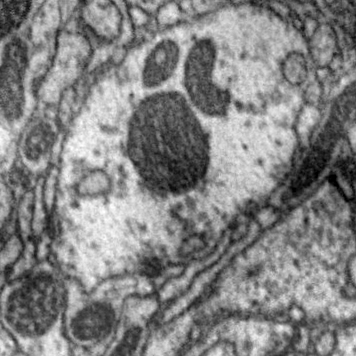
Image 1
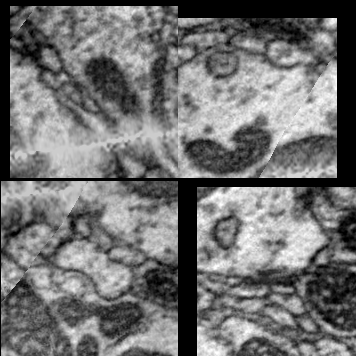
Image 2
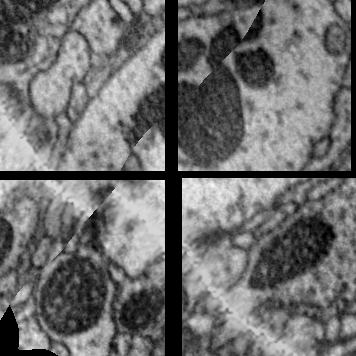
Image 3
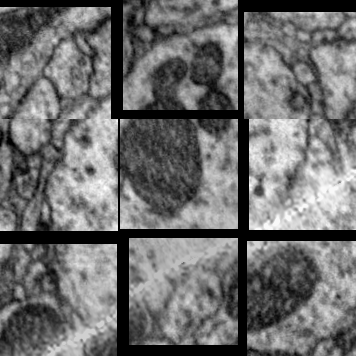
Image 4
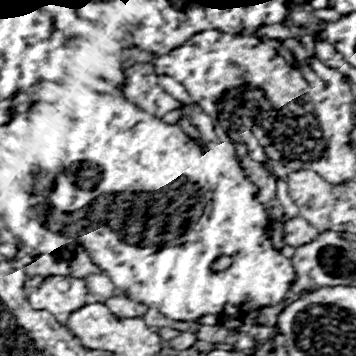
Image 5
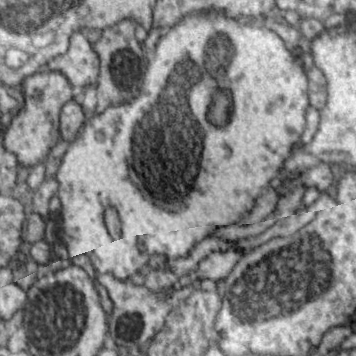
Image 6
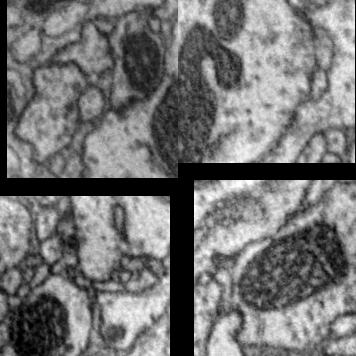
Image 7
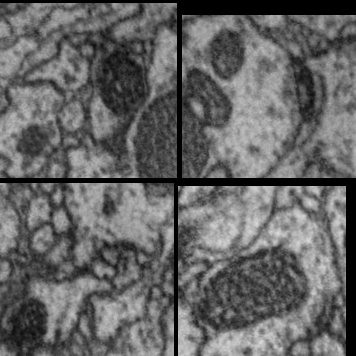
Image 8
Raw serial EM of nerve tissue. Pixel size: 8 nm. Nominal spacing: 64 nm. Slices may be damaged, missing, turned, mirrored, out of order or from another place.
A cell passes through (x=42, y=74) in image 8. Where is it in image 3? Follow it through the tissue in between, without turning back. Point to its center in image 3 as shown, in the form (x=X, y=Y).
(x=98, y=21)

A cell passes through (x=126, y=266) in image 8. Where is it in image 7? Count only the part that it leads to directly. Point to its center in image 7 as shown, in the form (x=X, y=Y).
(x=144, y=280)

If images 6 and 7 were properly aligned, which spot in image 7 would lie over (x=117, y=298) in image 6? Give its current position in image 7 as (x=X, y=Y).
(x=102, y=306)

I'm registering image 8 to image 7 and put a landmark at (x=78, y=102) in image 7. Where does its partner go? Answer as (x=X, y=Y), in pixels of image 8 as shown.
(x=59, y=114)

